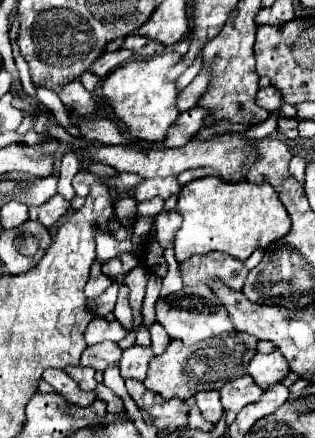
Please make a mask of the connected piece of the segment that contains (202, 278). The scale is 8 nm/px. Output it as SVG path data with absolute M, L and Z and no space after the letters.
M220 251L198 255L180 263L180 273L184 287L208 285L212 279L222 281L232 291L242 291L248 269L242 261L232 259Z

